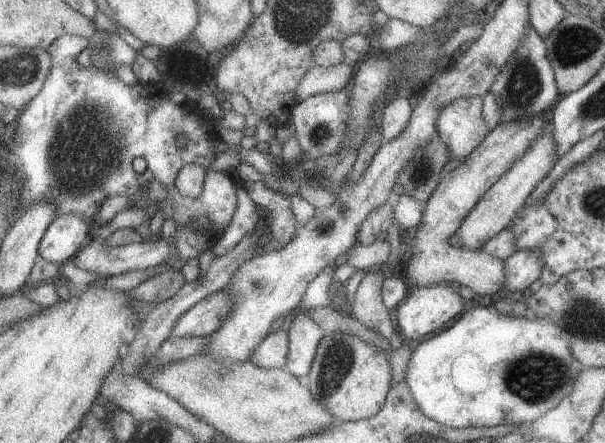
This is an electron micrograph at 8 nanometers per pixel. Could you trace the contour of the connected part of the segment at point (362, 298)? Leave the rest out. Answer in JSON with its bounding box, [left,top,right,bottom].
[352,268,400,342]

